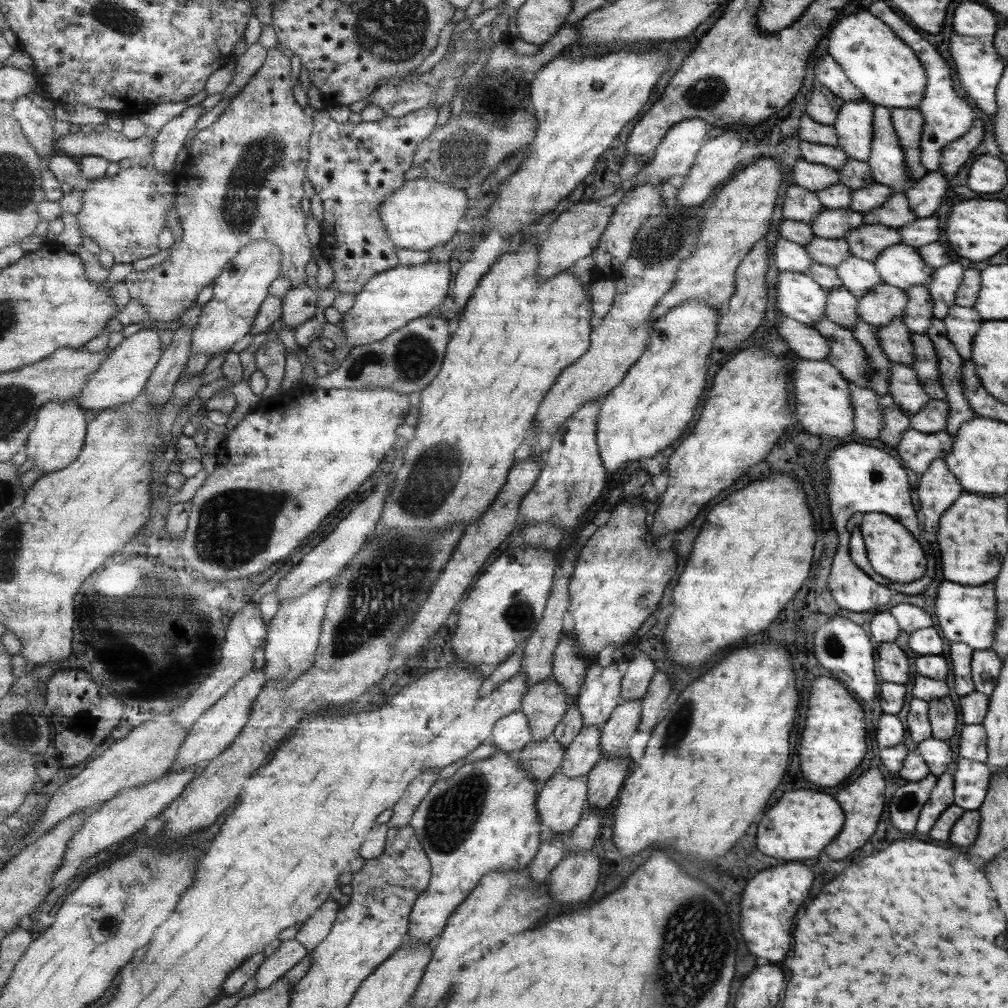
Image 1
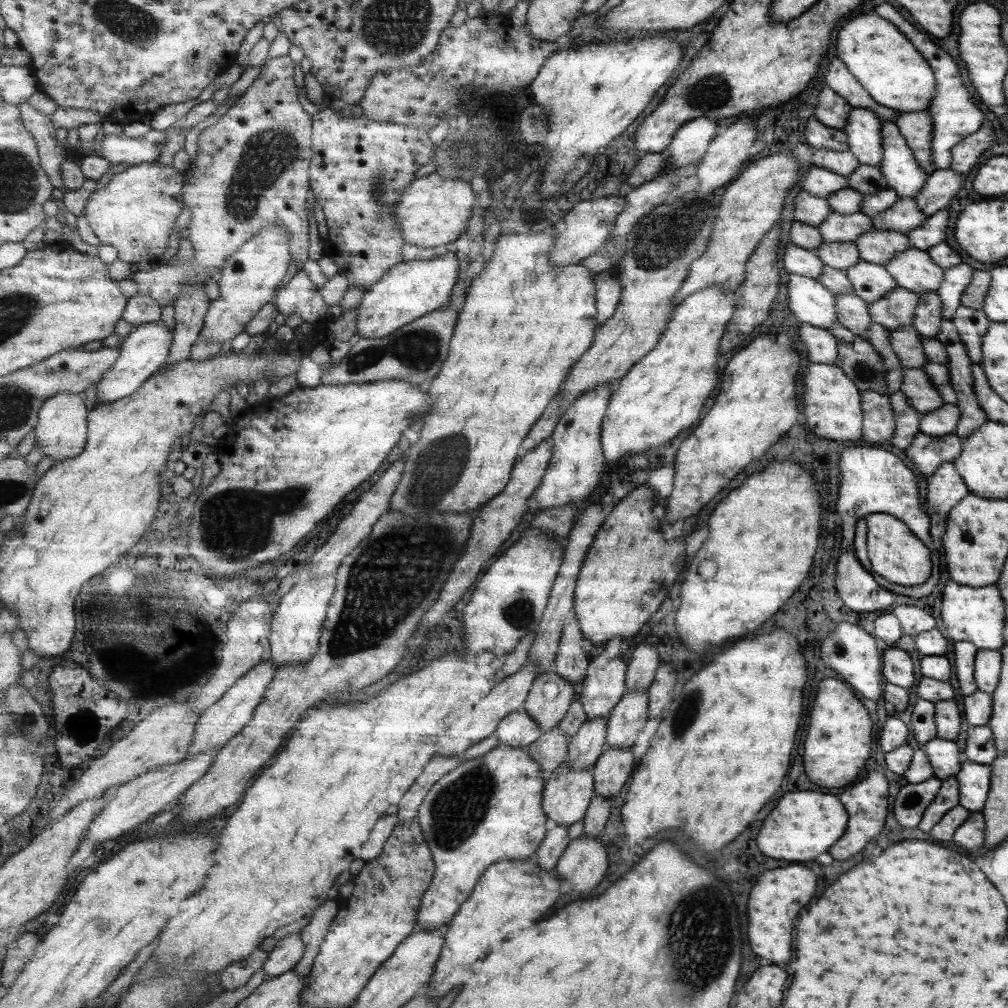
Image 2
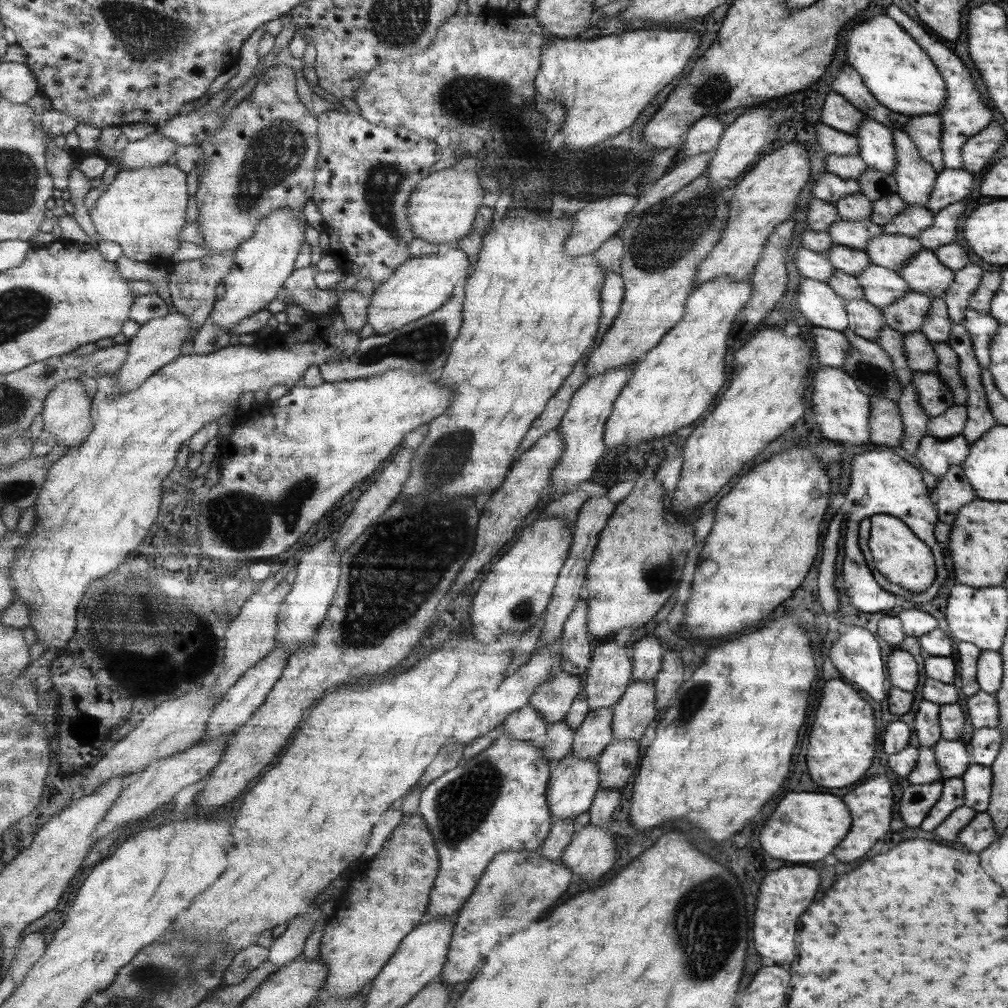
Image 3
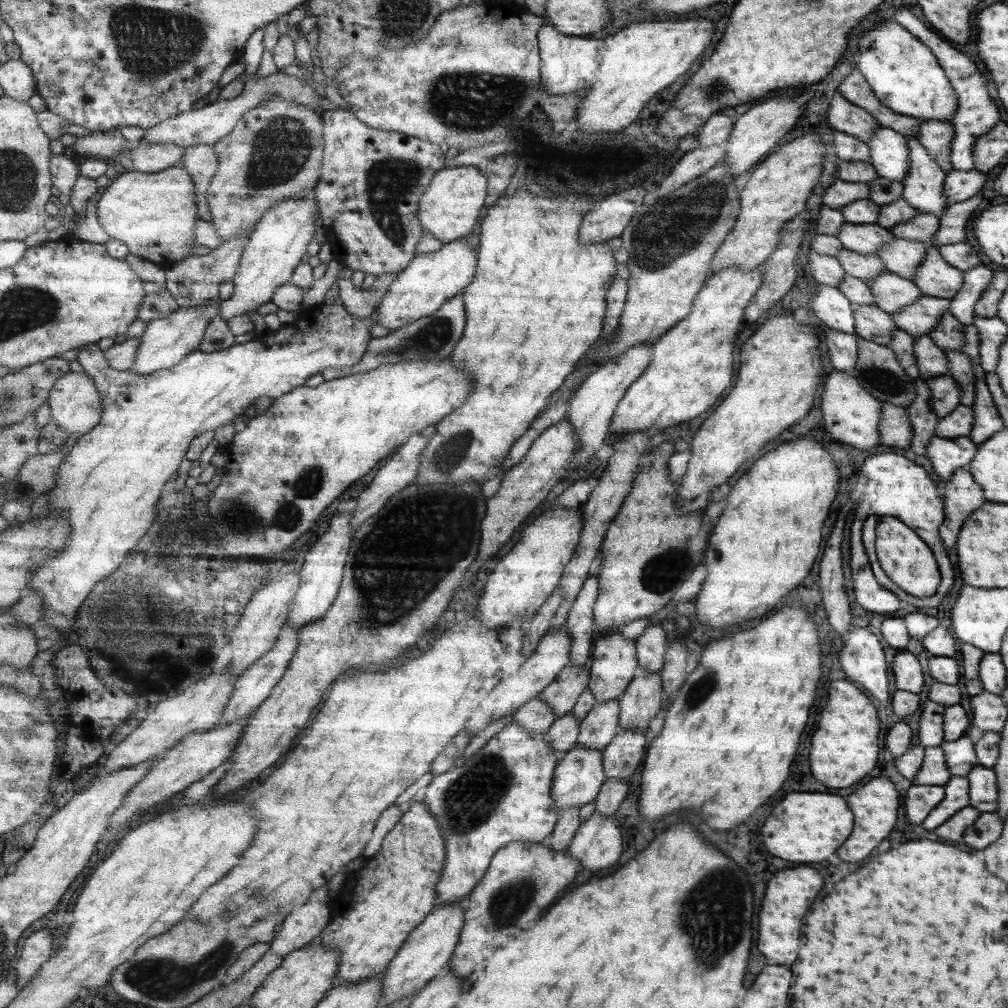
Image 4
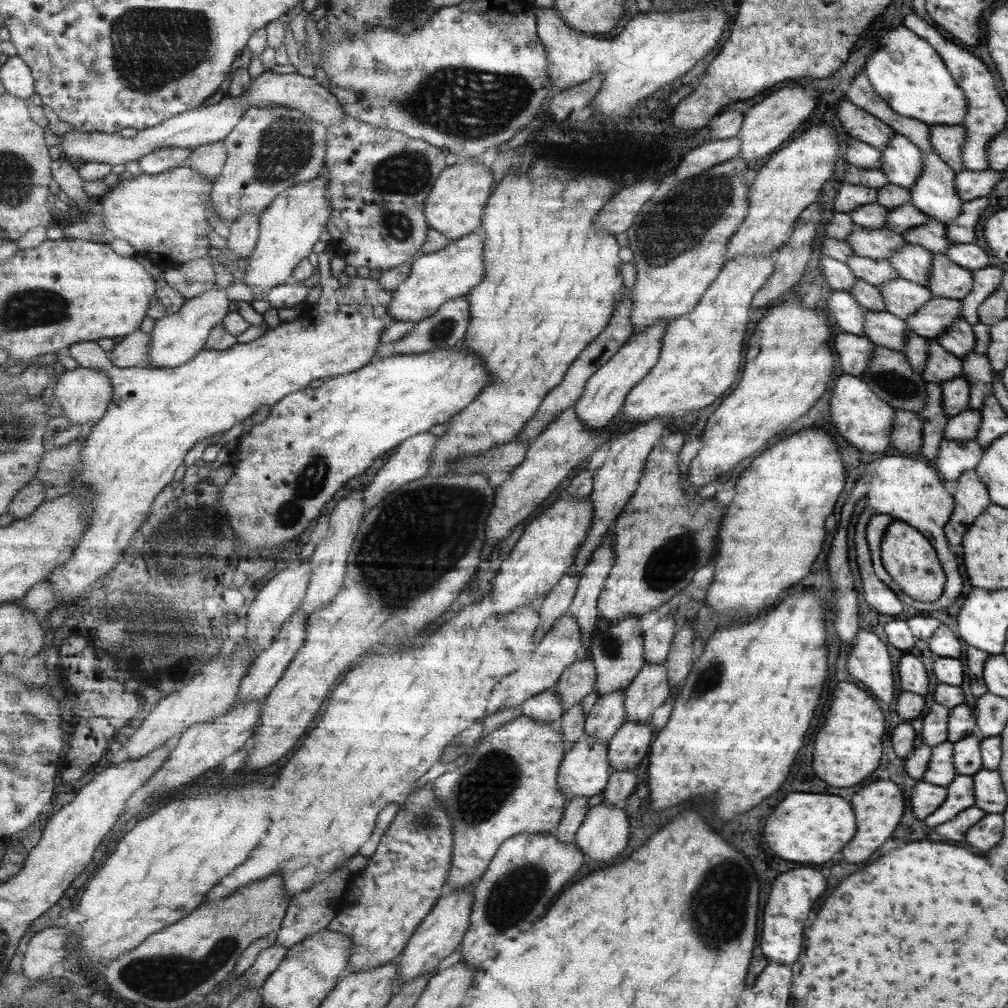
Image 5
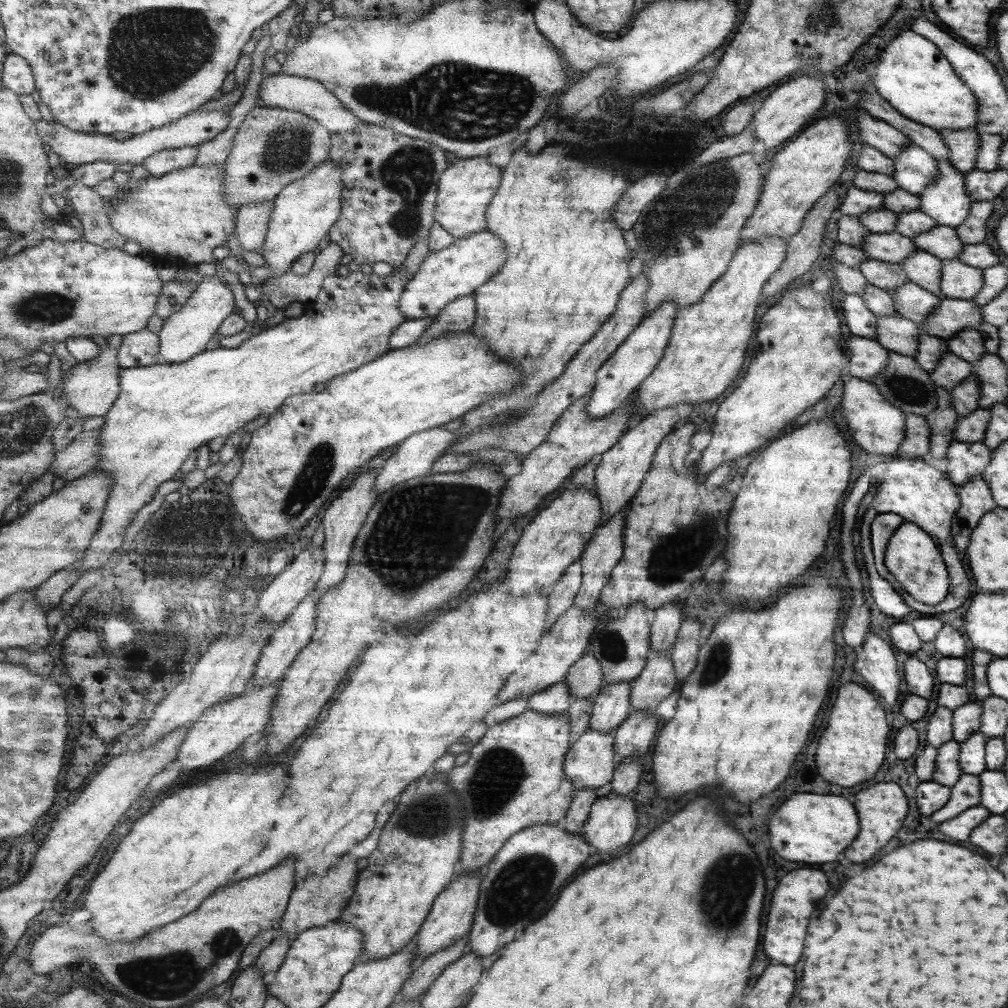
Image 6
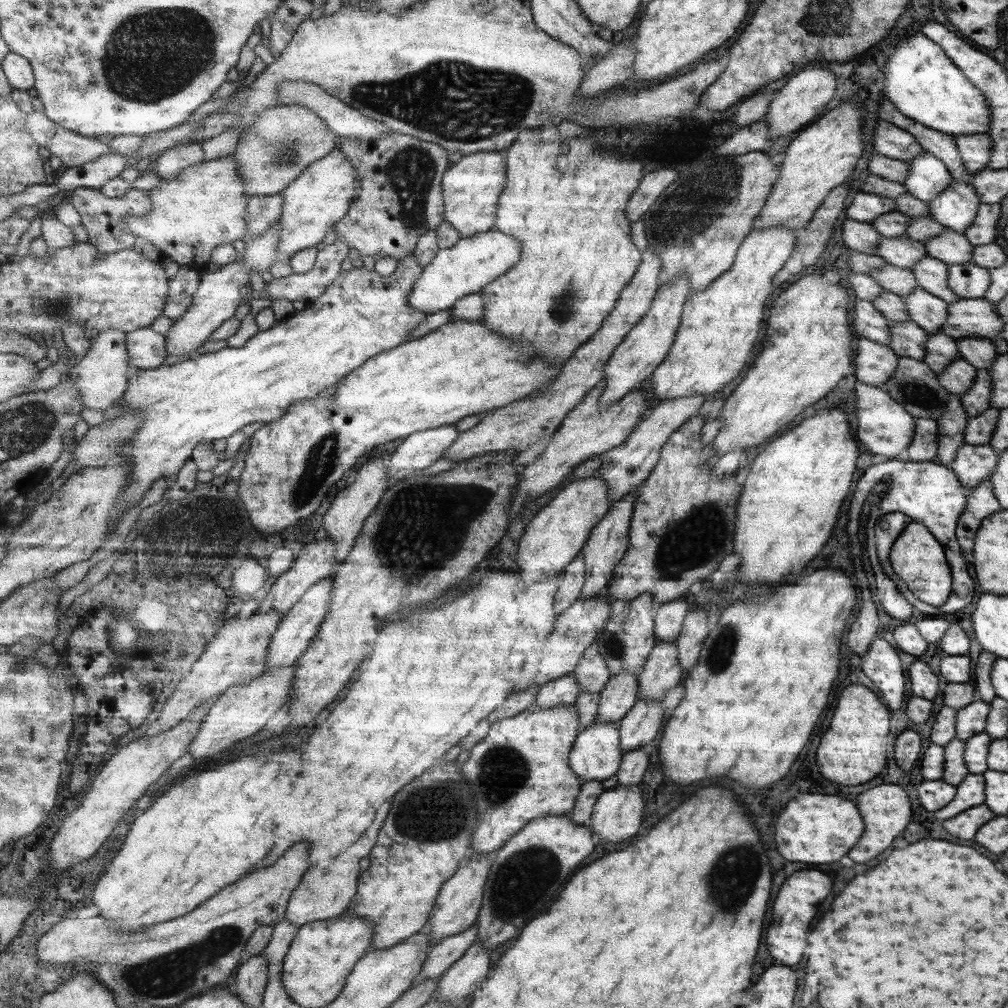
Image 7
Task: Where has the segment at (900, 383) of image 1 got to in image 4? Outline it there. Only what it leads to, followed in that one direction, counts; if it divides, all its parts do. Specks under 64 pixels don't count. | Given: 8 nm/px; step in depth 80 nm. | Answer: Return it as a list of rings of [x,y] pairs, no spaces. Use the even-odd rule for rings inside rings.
[[[947,374],[938,376],[937,378],[928,378],[927,380],[920,381],[925,381],[927,383],[930,390],[930,407],[934,410],[934,413],[939,419],[952,413],[960,405],[960,396],[962,392],[956,379],[952,376]]]

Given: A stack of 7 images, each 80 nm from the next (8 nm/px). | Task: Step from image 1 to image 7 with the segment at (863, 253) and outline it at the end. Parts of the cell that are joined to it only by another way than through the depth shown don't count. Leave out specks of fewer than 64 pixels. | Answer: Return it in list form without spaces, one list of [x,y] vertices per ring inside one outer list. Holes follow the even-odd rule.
[[[925,256],[909,270],[914,274],[918,282],[917,286],[928,291],[929,294],[944,299],[948,304],[961,299],[949,288],[948,265],[941,262],[940,259]]]

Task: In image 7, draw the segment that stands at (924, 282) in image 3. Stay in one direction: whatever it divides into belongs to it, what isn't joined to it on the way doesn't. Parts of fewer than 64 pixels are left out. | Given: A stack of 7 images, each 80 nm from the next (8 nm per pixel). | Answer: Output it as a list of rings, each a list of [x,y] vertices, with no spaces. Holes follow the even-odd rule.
[[[973,263],[948,265],[949,288],[958,298],[984,298],[989,288],[990,274],[985,267],[975,266]]]

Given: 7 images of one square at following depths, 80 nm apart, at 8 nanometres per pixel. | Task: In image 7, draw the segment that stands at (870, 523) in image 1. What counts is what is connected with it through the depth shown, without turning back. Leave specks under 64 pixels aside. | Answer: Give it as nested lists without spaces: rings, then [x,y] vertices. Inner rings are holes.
[[[911,522],[893,543],[889,560],[893,572],[907,584],[907,588],[929,606],[941,606],[951,595],[952,573],[941,542],[921,523]]]

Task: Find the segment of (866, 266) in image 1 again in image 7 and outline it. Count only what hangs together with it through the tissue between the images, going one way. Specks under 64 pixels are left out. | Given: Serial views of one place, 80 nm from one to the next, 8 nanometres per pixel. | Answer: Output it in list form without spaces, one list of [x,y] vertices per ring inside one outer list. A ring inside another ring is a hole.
[[[917,285],[911,293],[903,296],[903,298],[911,322],[917,323],[917,326],[922,327],[929,335],[940,332],[940,328],[944,326],[944,322],[948,318],[948,303],[944,299],[929,294],[928,291],[921,289]]]

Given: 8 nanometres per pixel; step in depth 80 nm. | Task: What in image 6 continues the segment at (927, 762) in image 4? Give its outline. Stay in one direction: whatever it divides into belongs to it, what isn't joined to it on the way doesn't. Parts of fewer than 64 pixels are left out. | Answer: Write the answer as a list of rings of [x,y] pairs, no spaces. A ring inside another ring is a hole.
[[[951,740],[944,742],[936,749],[938,753],[935,759],[933,778],[931,781],[951,788],[962,775],[958,763],[960,753],[959,743]]]

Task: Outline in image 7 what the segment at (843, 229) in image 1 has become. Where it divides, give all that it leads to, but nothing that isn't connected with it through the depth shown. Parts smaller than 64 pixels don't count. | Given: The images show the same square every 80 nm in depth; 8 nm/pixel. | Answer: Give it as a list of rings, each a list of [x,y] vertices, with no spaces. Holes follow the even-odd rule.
[[[907,235],[895,238],[880,237],[875,255],[886,264],[909,269],[927,255],[927,250],[923,247],[923,243],[911,240]]]

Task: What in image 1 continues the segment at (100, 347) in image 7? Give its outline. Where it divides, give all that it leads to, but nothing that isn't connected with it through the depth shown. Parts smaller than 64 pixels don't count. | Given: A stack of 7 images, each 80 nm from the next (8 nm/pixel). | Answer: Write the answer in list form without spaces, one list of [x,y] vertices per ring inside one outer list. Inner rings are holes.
[[[69,399],[68,401],[48,402],[38,413],[35,428],[29,435],[25,448],[27,459],[35,462],[33,468],[40,470],[41,477],[47,476],[51,472],[59,472],[80,458],[87,437],[87,416],[85,416],[85,409],[79,401]]]

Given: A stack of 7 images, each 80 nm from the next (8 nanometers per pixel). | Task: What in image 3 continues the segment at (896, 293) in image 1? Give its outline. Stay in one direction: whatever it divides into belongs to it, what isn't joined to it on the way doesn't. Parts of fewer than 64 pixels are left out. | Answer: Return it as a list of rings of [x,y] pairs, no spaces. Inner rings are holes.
[[[916,292],[904,294],[897,302],[892,302],[879,310],[884,316],[885,326],[902,334],[920,332],[924,318],[930,310],[932,298]]]

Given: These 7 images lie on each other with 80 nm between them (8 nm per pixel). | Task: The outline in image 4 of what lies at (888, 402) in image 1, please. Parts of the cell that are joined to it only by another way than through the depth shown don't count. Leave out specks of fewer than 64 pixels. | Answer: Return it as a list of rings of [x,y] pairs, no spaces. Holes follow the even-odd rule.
[[[920,381],[916,389],[916,399],[905,406],[905,410],[913,433],[908,449],[916,455],[923,456],[927,452],[928,440],[934,436],[939,419],[930,407],[930,390],[925,381]]]

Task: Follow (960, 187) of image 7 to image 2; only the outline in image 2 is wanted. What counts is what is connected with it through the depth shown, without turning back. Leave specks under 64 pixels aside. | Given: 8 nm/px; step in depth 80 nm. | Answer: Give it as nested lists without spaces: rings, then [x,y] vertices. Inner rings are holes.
[[[884,118],[881,120],[884,156],[877,168],[885,177],[889,189],[900,198],[916,198],[926,185],[928,175],[917,164],[912,150],[901,136],[897,125]]]

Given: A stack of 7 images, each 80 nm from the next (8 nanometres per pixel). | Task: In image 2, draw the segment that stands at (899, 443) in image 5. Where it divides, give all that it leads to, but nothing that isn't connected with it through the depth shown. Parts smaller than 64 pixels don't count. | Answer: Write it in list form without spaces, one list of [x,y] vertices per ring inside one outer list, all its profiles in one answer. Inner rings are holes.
[[[864,390],[860,392],[860,403],[863,410],[863,440],[875,444],[890,442],[895,430],[895,417],[889,396]]]

